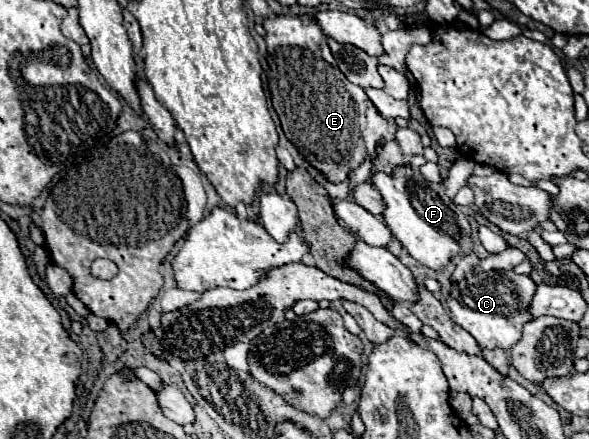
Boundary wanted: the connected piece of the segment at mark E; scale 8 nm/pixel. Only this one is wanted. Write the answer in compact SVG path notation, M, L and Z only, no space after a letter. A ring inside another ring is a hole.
M275 16L267 18L263 22L265 28L265 42L267 42L267 52L277 64L277 96L271 96L273 108L279 114L281 126L285 136L299 148L299 152L305 156L307 162L311 162L319 172L327 176L331 182L341 182L349 176L351 170L359 166L367 156L373 152L379 152L379 156L373 160L373 172L383 170L391 172L395 166L405 164L405 158L395 142L395 124L389 124L377 108L371 104L363 88L351 84L343 72L337 68L337 62L327 46L327 36L315 22L303 22L299 16ZM379 138L387 138L387 144L377 150Z

